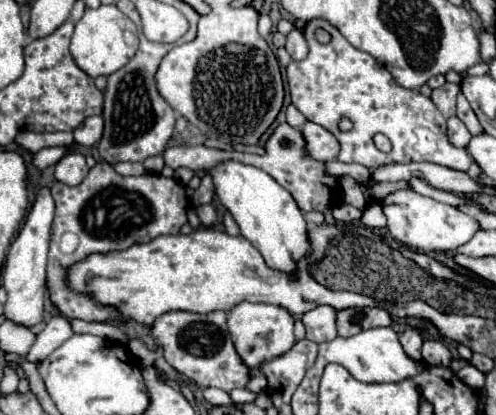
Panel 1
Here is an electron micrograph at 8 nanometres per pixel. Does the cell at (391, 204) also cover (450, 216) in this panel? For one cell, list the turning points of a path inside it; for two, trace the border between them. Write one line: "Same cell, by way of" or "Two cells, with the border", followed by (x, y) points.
Same cell, by way of (421, 220), (448, 209)

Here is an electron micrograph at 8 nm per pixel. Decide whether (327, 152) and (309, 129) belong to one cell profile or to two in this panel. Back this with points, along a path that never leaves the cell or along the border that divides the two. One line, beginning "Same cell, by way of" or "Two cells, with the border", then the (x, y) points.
Same cell, by way of (322, 153)

